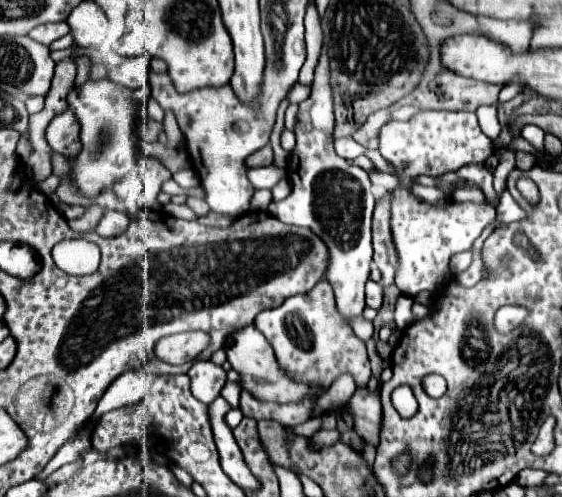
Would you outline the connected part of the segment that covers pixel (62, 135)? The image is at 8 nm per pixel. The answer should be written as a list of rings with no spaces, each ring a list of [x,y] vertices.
[[[70,109],[56,115],[48,127],[46,127],[46,141],[52,147],[52,151],[62,153],[64,157],[74,157],[80,151],[80,137],[78,137],[80,125],[78,119]]]

